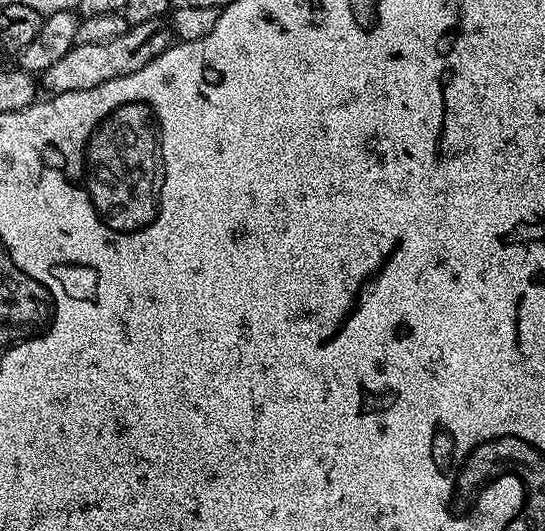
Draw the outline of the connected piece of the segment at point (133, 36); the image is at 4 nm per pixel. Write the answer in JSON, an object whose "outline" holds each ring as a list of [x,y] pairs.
{"outline":[[[155,19],[129,27],[126,33],[122,33],[122,37],[117,37],[115,41],[106,41],[103,45],[77,43],[70,49],[70,53],[64,54],[57,63],[50,65],[50,69],[44,71],[42,82],[48,90],[45,92],[61,95],[82,89],[98,89],[98,85],[106,85],[106,81],[138,73],[142,65],[150,65],[150,61],[154,61],[154,57],[161,55],[173,42],[174,36],[169,24],[164,19]]]}

